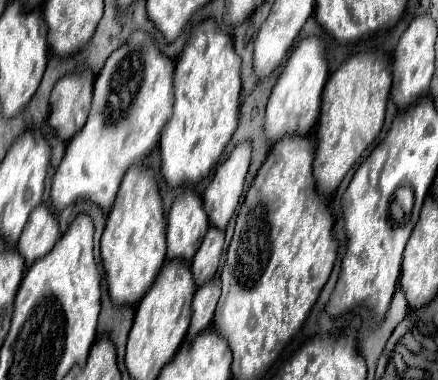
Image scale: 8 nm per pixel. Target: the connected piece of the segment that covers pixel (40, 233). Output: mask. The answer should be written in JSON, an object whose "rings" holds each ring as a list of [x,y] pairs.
{"rings":[[[43,204],[31,212],[27,226],[17,242],[17,252],[25,258],[25,266],[33,266],[35,260],[43,258],[59,238],[59,224],[55,214]]]}

